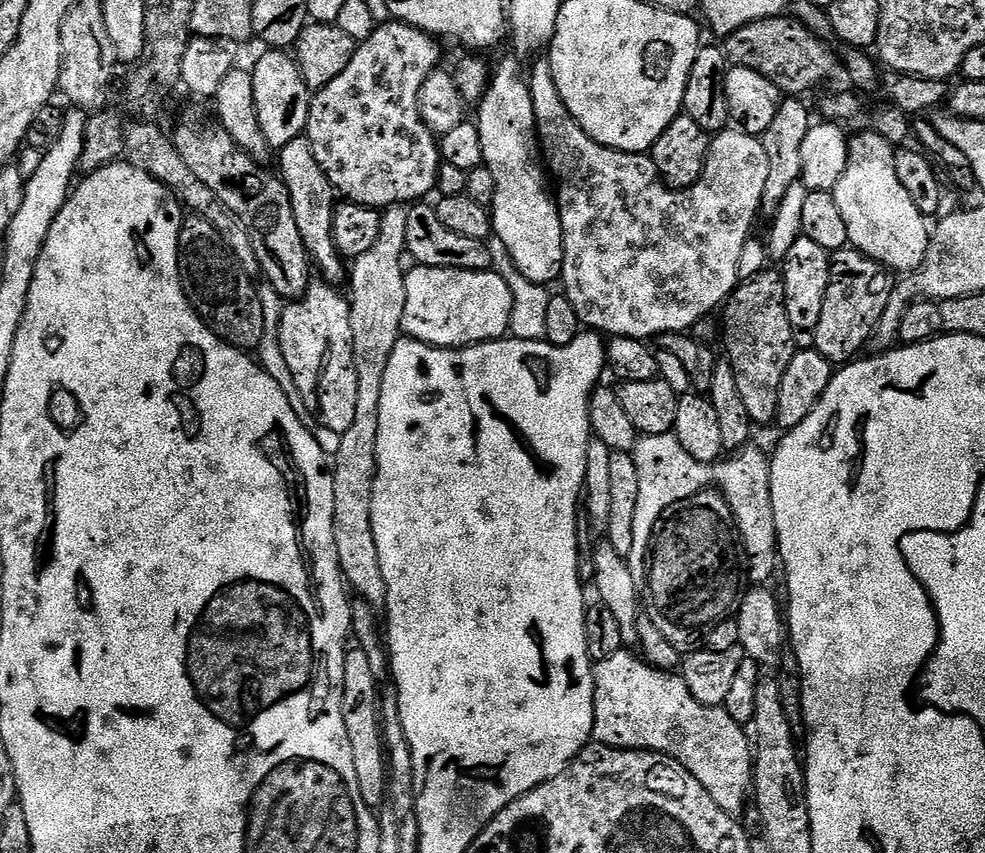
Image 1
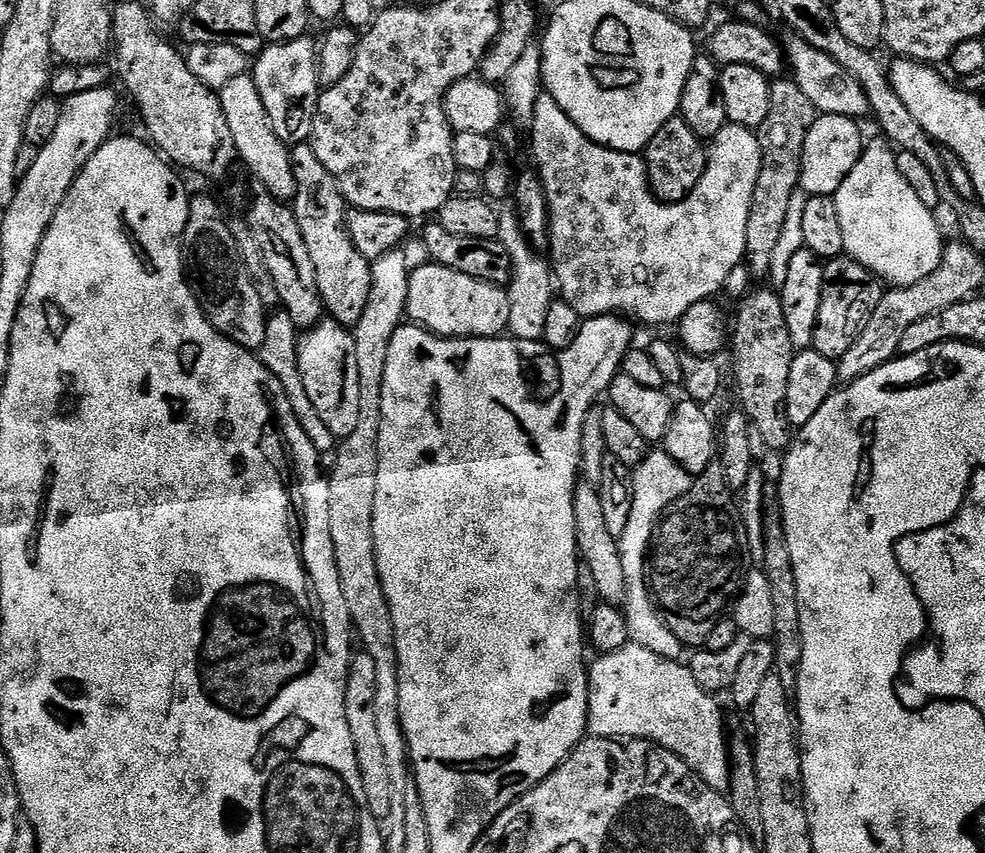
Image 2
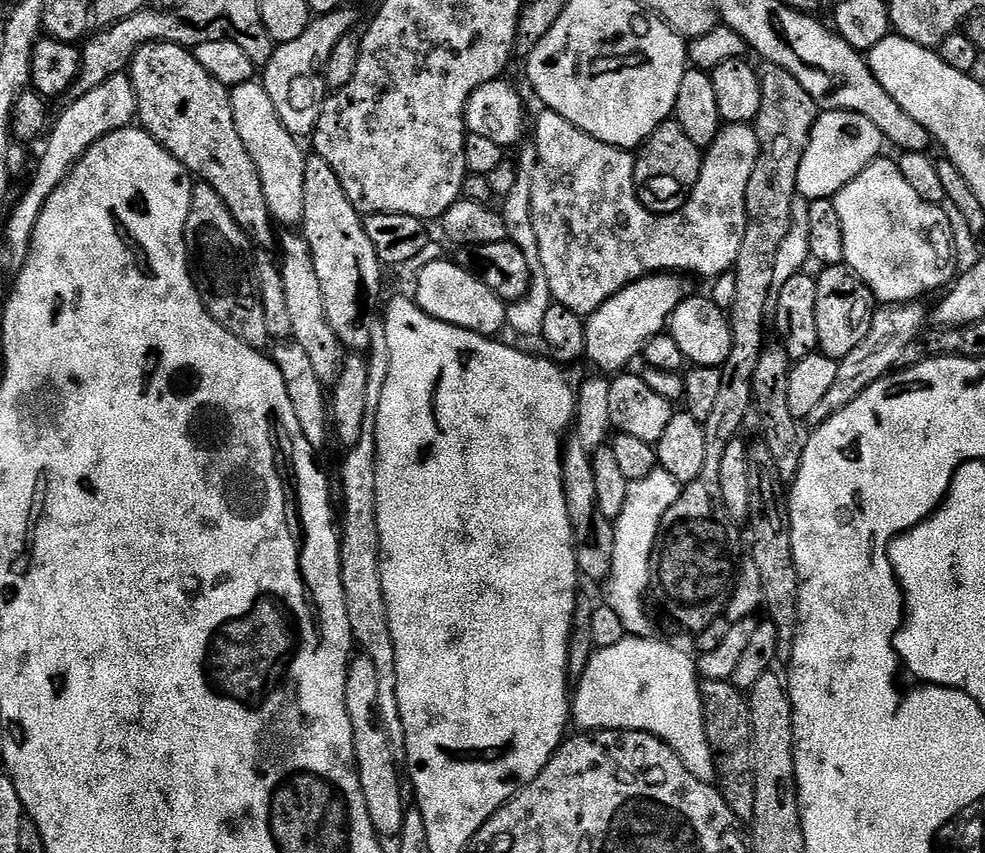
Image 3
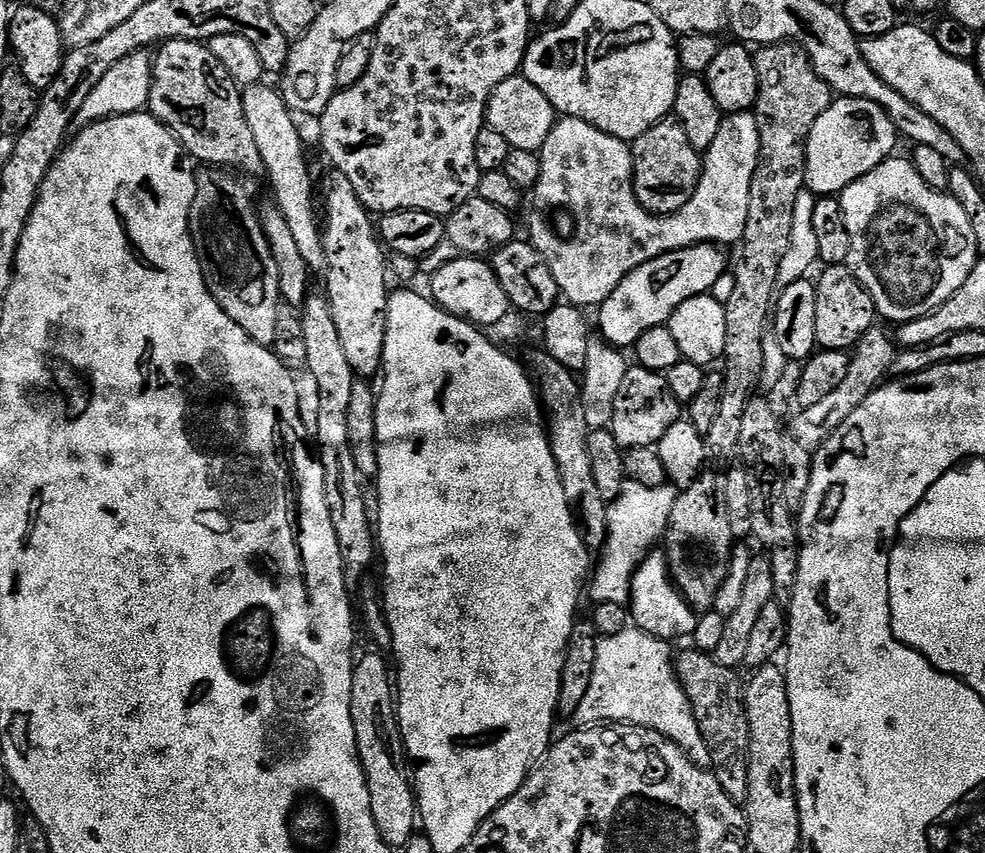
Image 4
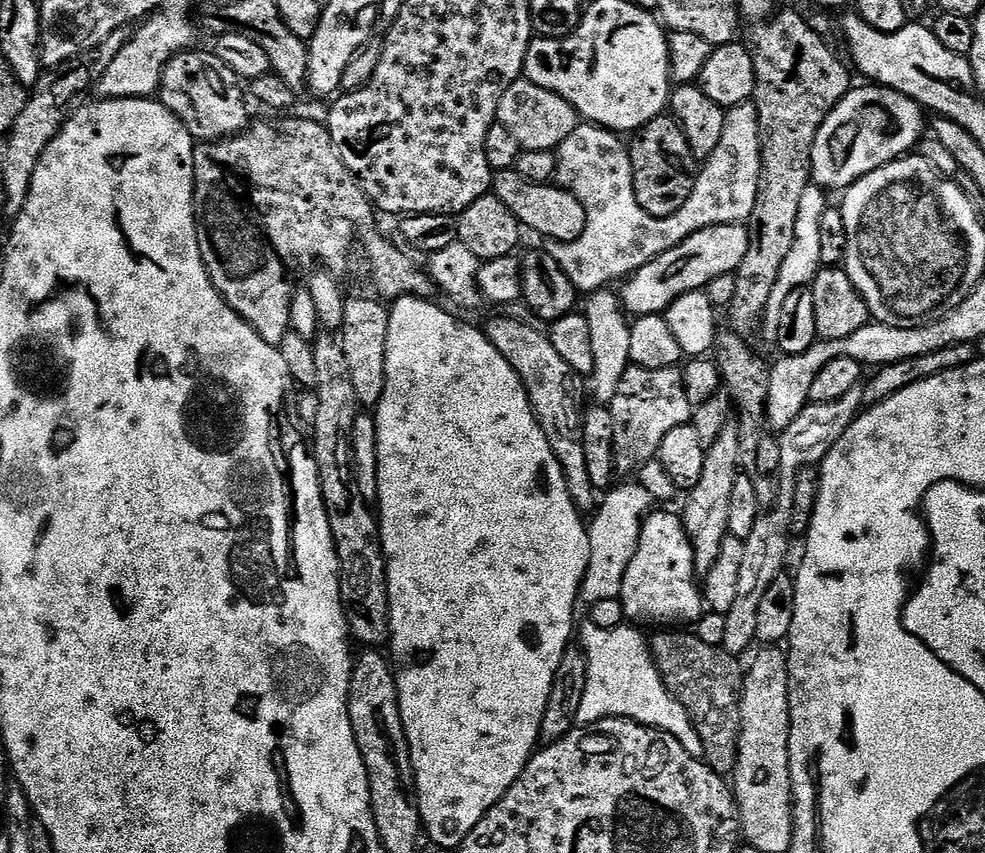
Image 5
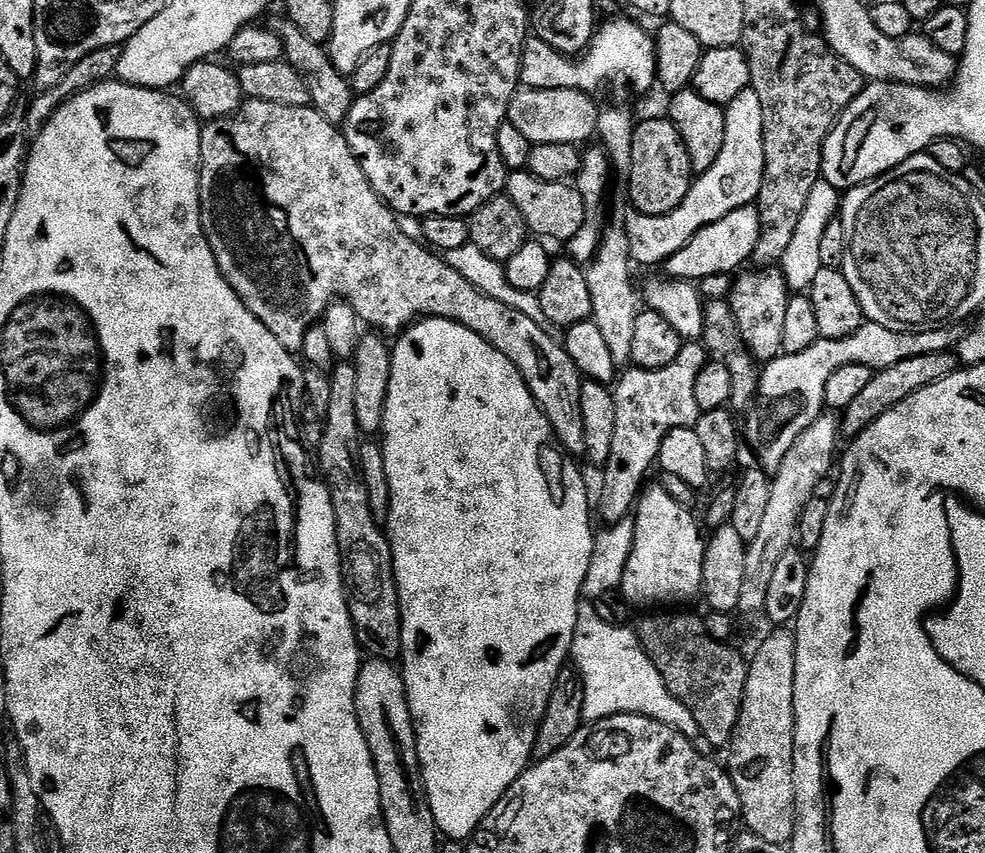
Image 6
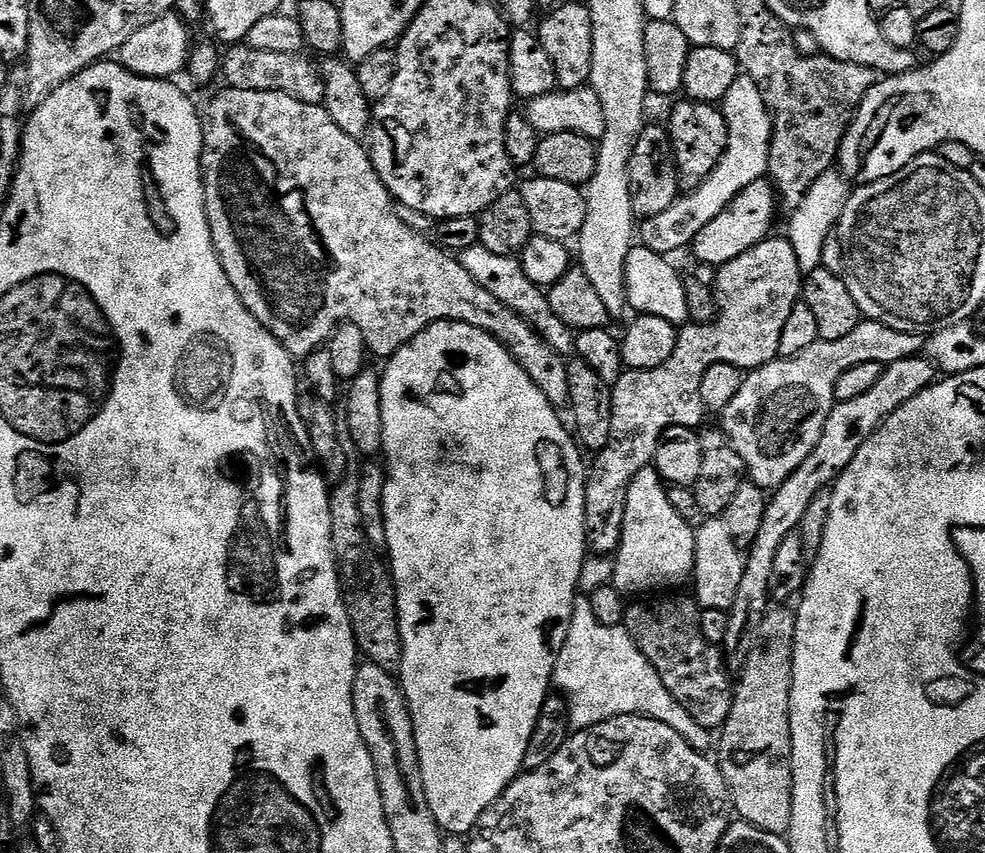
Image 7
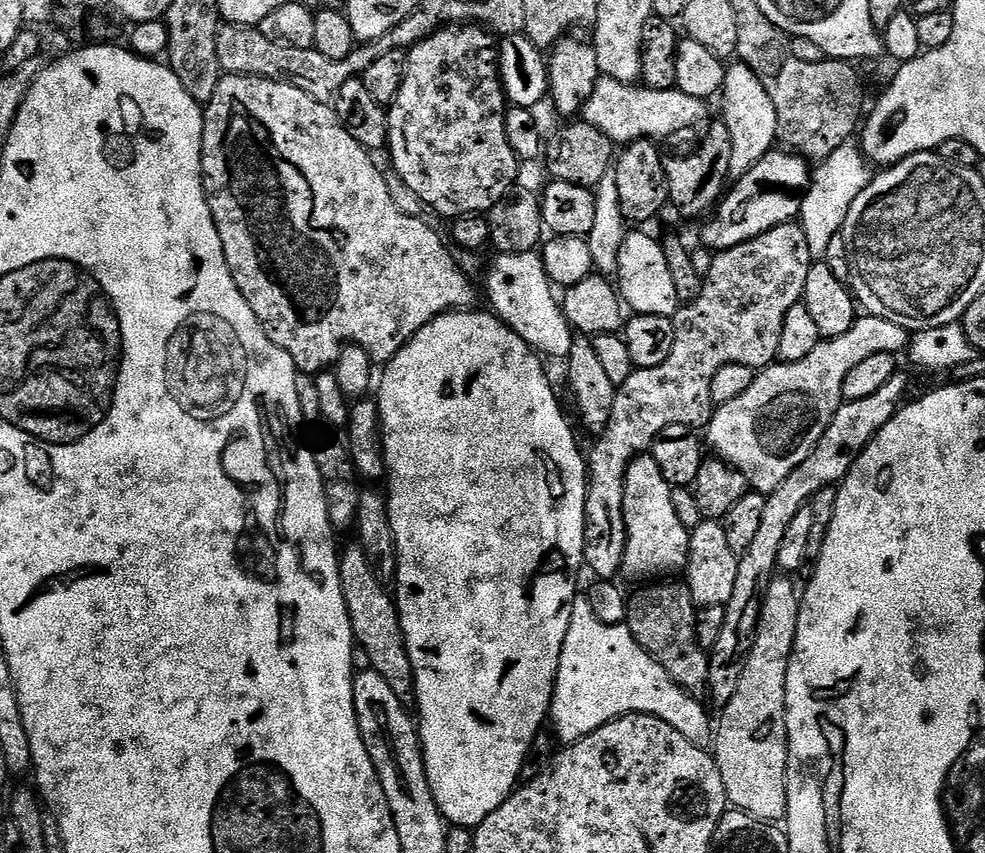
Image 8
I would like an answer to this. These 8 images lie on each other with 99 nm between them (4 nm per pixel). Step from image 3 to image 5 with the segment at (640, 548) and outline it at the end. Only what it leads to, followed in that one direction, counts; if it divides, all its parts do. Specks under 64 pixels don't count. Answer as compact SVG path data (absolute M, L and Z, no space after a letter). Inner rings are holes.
M620 482L599 501L590 523L587 525L590 542L590 562L586 566L584 581L580 584L580 600L591 606L607 599L620 599L622 578L630 567L630 558L638 550L644 519L653 511L654 502L639 482ZM624 483L624 484L620 484ZM632 483L632 484L628 484ZM620 484L620 485L619 485ZM596 516L596 517L595 517Z

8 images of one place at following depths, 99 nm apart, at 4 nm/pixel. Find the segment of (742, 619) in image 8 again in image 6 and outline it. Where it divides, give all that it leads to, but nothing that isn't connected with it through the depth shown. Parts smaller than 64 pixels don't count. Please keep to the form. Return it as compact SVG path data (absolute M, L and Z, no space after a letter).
M951 351L935 352L934 354L918 354L918 358L906 358L902 362L894 362L888 368L881 368L873 371L870 383L850 402L848 408L843 409L840 421L840 430L845 437L855 438L866 430L875 420L881 416L888 408L898 406L910 394L922 390L928 384L938 382L946 378L952 372L957 371L958 360Z

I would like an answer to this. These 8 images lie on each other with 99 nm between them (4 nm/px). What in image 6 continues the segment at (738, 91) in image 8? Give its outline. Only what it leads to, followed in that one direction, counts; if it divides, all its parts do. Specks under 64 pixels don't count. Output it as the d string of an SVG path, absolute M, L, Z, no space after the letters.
M751 88L742 90L734 102L724 108L726 114L726 142L722 146L722 154L718 154L718 162L710 166L710 170L699 173L695 177L692 188L686 194L682 206L678 206L665 216L641 216L632 214L626 220L628 234L628 251L633 261L640 264L663 265L698 230L726 218L747 204L755 204L760 187L764 181L764 123L762 122L762 101Z

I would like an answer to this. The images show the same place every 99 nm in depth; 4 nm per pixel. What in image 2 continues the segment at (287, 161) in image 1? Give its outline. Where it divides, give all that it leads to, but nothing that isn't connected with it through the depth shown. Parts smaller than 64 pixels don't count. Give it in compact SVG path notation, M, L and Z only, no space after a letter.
M305 142L295 145L291 149L291 153L296 198L291 201L290 207L298 218L298 227L302 229L302 238L306 238L306 250L310 250L310 259L314 261L320 296L324 299L327 315L339 322L343 328L352 330L362 318L367 298L370 296L372 264L366 258L362 258L362 254L358 254L346 227L344 195L338 190L336 179L332 177L330 170L326 170L326 166L322 166L322 162L318 162L318 154L314 154L311 143Z

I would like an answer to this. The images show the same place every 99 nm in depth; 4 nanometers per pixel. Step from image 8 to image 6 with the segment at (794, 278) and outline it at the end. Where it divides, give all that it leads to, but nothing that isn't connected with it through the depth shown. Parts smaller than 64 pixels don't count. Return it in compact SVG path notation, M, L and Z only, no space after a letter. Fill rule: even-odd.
M779 267L751 271L740 274L745 276L735 277L726 303L732 307L738 330L753 358L757 362L767 362L776 359L782 352L782 329L786 319L790 289ZM688 342L670 366L658 370L632 366L615 381L614 443L610 445L610 458L602 466L604 489L600 492L600 516L605 525L622 522L635 509L649 479L648 471L659 461L662 438L670 430L691 428L698 422L701 411L694 399L694 382L698 382L698 374L702 374L709 360L703 343Z

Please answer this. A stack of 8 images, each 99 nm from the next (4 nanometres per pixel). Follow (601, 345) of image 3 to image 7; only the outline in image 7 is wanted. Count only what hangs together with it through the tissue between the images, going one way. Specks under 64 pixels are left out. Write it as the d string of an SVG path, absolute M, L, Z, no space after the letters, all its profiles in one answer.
M767 179L746 186L746 190L739 192L734 202L730 202L730 206L726 206L726 210L722 210L722 214L718 214L718 218L710 222L710 226L706 226L696 235L690 245L690 252L702 263L712 264L711 266L725 264L738 258L738 254L746 254L750 246L758 246L758 242L769 239L773 231L772 215L776 208L778 209L778 197Z

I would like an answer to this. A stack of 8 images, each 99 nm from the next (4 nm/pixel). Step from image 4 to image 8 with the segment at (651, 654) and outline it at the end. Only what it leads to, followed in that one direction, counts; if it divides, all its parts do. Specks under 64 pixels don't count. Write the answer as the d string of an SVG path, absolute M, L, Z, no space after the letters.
M577 595L572 604L570 630L566 630L566 642L562 642L562 658L558 662L550 709L550 728L561 745L577 744L583 736L594 734L594 730L606 726L612 720L635 714L658 718L674 726L674 730L678 730L678 734L682 734L686 742L694 742L694 746L707 749L714 740L714 720L713 717L712 720L708 717L707 710L696 700L699 699L686 689L679 688L670 678L670 674L666 674L666 670L662 670L662 666L658 666L658 662L654 662L654 658L646 654L642 646L638 646L627 623L603 625L595 618L587 595Z

